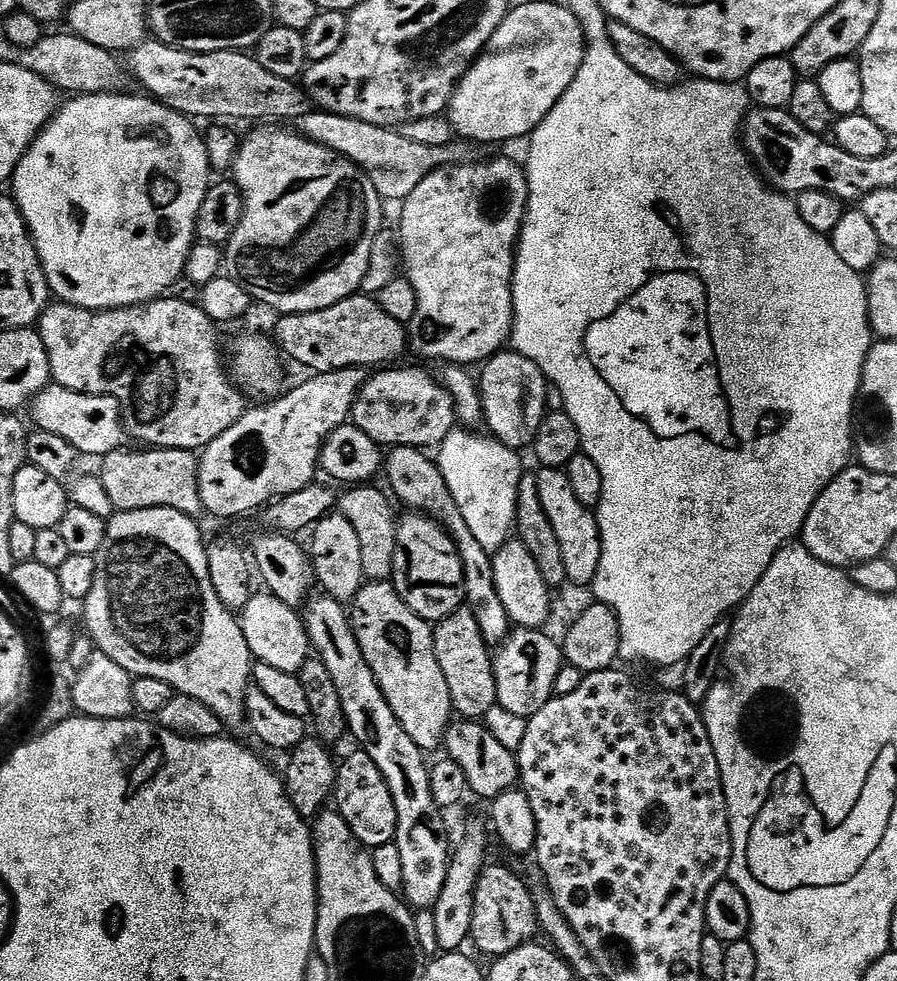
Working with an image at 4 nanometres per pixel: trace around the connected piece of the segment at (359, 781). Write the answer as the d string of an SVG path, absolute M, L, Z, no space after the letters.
M366 750L354 753L345 764L343 761L339 765L334 800L340 803L339 816L350 826L350 830L354 830L365 848L375 850L395 841L400 825L398 804L382 770Z

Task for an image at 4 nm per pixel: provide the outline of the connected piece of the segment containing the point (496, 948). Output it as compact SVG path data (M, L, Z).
M485 867L476 884L476 902L474 918L472 919L471 943L476 943L480 952L485 952L488 958L505 956L533 939L538 932L536 919L537 901L532 900L528 888L508 868Z

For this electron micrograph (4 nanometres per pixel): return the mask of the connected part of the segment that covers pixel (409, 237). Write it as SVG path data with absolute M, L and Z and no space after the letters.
M492 160L489 164L485 162L469 162L461 166L453 166L451 168L440 168L437 172L430 173L427 178L421 182L418 186L418 190L414 190L414 194L410 194L407 198L402 201L402 207L404 208L400 212L400 256L404 259L404 272L403 275L408 279L414 286L414 290L418 294L418 314L414 321L414 328L417 328L420 333L416 336L416 344L420 347L421 352L429 356L432 360L448 360L444 362L451 362L456 366L473 366L472 364L479 365L481 362L487 362L496 355L497 352L501 351L509 343L512 335L512 270L516 267L516 250L518 247L518 241L520 239L520 227L524 225L524 215L528 209L528 177L525 169L520 168L512 160Z

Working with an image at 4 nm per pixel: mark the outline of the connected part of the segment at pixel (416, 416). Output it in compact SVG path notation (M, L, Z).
M400 367L377 371L373 375L377 376L365 383L352 405L351 423L381 446L435 449L458 424L452 395L439 379L431 380L416 368Z

